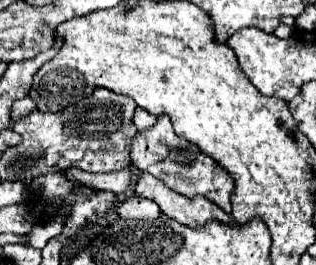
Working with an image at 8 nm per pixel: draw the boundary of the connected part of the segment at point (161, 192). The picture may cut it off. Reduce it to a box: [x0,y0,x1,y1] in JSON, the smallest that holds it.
[136,174,234,228]

